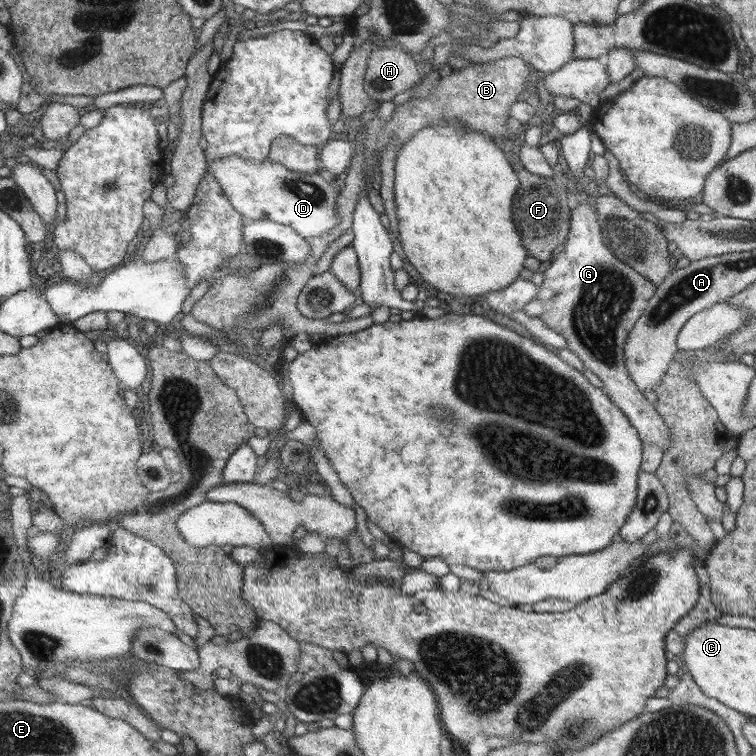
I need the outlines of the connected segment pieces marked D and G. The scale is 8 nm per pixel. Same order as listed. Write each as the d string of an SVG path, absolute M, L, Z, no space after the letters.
M237 155L217 157L214 161L206 160L206 170L210 172L212 178L221 187L222 193L226 195L227 202L242 215L245 221L267 219L283 224L293 228L293 231L303 240L327 234L327 232L333 230L336 223L334 208L337 202L335 202L335 192L327 182L323 182L323 178L317 176L317 172L294 171L267 158L256 163L251 159L244 159Z
M574 200L570 234L563 244L563 250L542 272L543 281L538 286L535 298L525 303L522 310L542 320L565 339L566 348L601 380L601 389L610 394L611 402L630 419L644 446L652 445L661 451L667 450L671 445L671 431L667 430L654 405L643 397L630 379L623 354L627 333L654 296L656 286L615 256L602 241L599 228L593 200L585 204Z

